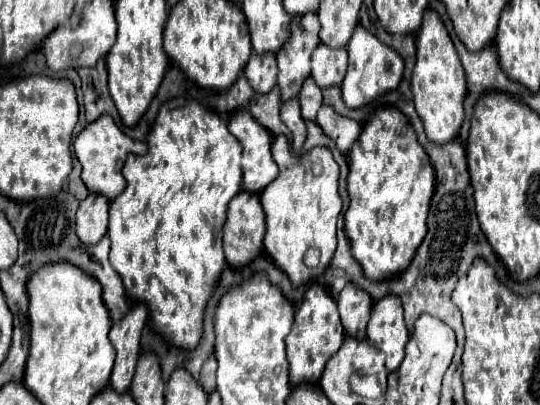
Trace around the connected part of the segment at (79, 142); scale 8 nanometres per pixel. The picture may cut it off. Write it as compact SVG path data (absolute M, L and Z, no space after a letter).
M101 115L97 121L89 123L75 139L75 155L77 159L81 161L83 165L83 173L81 173L81 179L85 183L85 187L91 191L91 193L99 193L99 195L105 195L109 201L113 201L117 195L121 195L127 187L127 181L123 179L123 163L125 163L125 157L129 153L135 153L135 155L145 155L147 153L147 143L143 141L135 141L131 137L127 137L117 125L115 121L109 117L109 115Z

